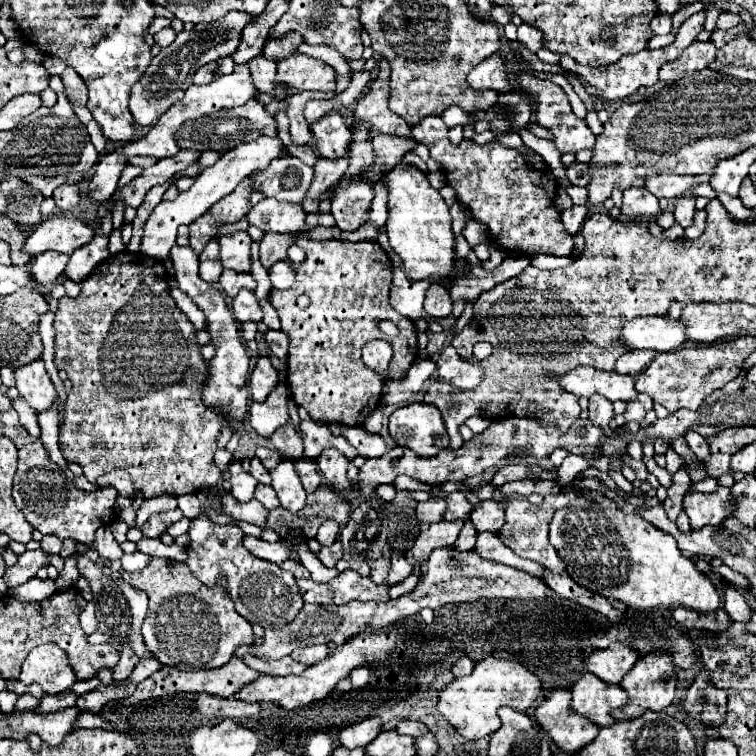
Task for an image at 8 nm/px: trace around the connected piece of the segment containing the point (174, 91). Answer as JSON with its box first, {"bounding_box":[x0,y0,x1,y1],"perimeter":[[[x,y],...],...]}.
{"bounding_box":[129,16,251,128],"perimeter":[[[225,16],[215,24],[199,24],[189,32],[187,30],[179,32],[175,42],[171,42],[167,48],[161,48],[161,52],[151,58],[147,72],[131,86],[129,110],[133,114],[135,126],[147,128],[155,124],[155,120],[163,112],[167,112],[167,108],[175,100],[179,100],[179,96],[183,96],[187,86],[193,84],[193,68],[199,68],[211,60],[219,60],[227,54],[233,54],[241,38],[241,30],[245,28],[249,18],[251,16]]]}

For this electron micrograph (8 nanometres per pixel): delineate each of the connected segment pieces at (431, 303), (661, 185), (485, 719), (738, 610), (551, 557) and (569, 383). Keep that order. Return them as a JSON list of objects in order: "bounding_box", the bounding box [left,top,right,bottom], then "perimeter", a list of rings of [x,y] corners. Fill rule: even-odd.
[{"bounding_box":[425,284,451,318],"perimeter":[[[431,284],[425,296],[425,314],[429,318],[447,318],[451,316],[451,298],[443,284]]]},{"bounding_box":[647,172,693,198],"perimeter":[[[653,172],[647,176],[647,190],[653,196],[665,196],[665,198],[683,196],[685,192],[693,190],[693,176],[679,176],[679,174],[671,174],[671,172],[655,174]]]},{"bounding_box":[439,656,543,740],"perimeter":[[[487,656],[485,660],[475,664],[471,676],[455,678],[443,688],[439,696],[439,712],[449,720],[449,724],[457,728],[461,736],[465,736],[467,740],[477,740],[493,734],[499,728],[501,718],[497,716],[497,710],[501,706],[527,712],[533,706],[533,702],[541,696],[541,692],[543,688],[539,678],[533,672],[529,672],[523,664]]]},{"bounding_box":[723,588,751,622],"perimeter":[[[727,588],[723,592],[723,608],[727,610],[727,614],[731,616],[733,622],[749,622],[751,620],[751,608],[749,608],[747,600],[743,598],[743,594],[739,594],[733,588]]]},{"bounding_box":[497,494,565,572],"perimeter":[[[515,494],[507,508],[505,508],[505,526],[497,533],[499,534],[499,539],[505,546],[509,546],[511,550],[515,550],[517,556],[527,556],[529,560],[533,562],[539,562],[539,564],[545,564],[547,570],[551,572],[565,572],[565,564],[561,560],[561,556],[555,552],[553,544],[549,542],[549,524],[553,520],[553,514],[557,510],[555,506],[557,498],[555,496],[545,496],[543,498],[543,504],[541,506],[531,506],[525,496],[521,494]]]},{"bounding_box":[559,366,639,402],"perimeter":[[[577,366],[565,374],[559,376],[559,382],[567,392],[573,392],[575,396],[593,396],[601,394],[607,400],[623,400],[631,402],[639,394],[635,390],[635,376],[629,374],[617,374],[617,372],[603,372],[593,366]]]}]

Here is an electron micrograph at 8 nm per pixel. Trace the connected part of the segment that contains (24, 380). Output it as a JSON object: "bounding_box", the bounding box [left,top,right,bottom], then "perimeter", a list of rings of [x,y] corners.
{"bounding_box":[15,360,55,412],"perimeter":[[[35,360],[27,366],[17,368],[15,386],[19,390],[19,396],[25,398],[25,402],[37,412],[47,410],[55,398],[55,386],[43,366],[43,360]]]}

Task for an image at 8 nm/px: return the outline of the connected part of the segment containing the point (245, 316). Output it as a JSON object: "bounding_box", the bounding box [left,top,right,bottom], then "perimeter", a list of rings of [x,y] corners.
{"bounding_box":[231,290,263,322],"perimeter":[[[239,290],[239,294],[233,298],[231,306],[233,306],[233,314],[239,322],[249,322],[249,320],[259,322],[263,318],[259,302],[255,300],[251,290]]]}

